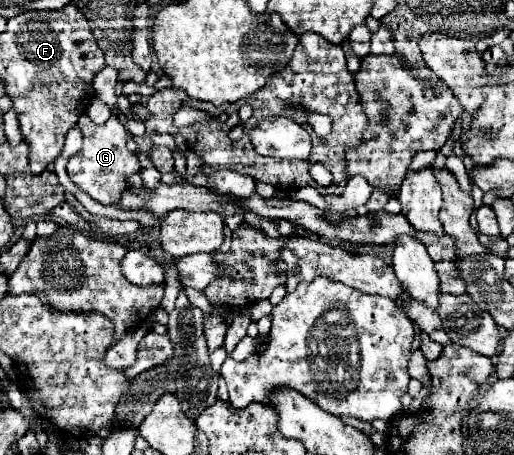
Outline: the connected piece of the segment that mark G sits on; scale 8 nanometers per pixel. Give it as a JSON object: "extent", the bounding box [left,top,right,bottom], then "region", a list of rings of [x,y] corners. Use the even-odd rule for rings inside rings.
{"extent":[68,114,142,204],"region":[[[82,114],[82,118],[78,118],[78,126],[84,136],[84,146],[68,160],[68,176],[100,204],[116,204],[122,192],[128,188],[126,178],[142,172],[140,156],[126,148],[126,142],[132,140],[132,136],[114,114],[104,124],[94,124],[88,114]]]}

